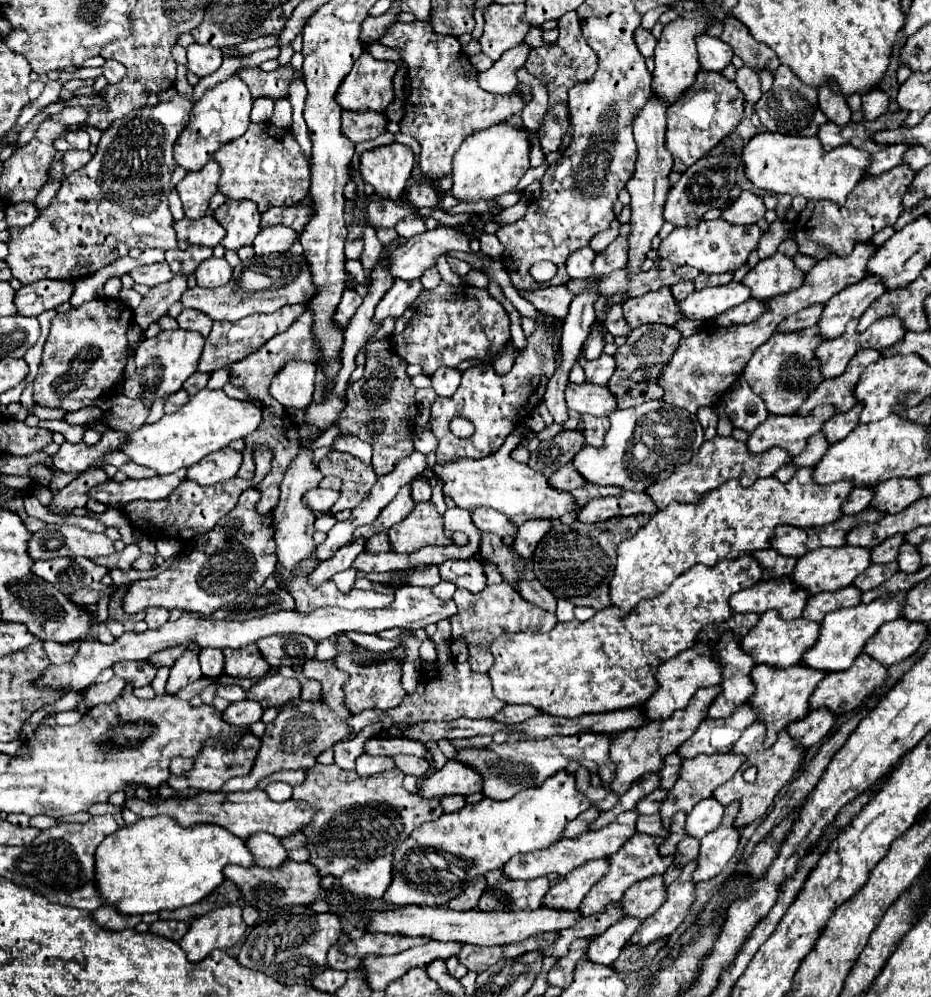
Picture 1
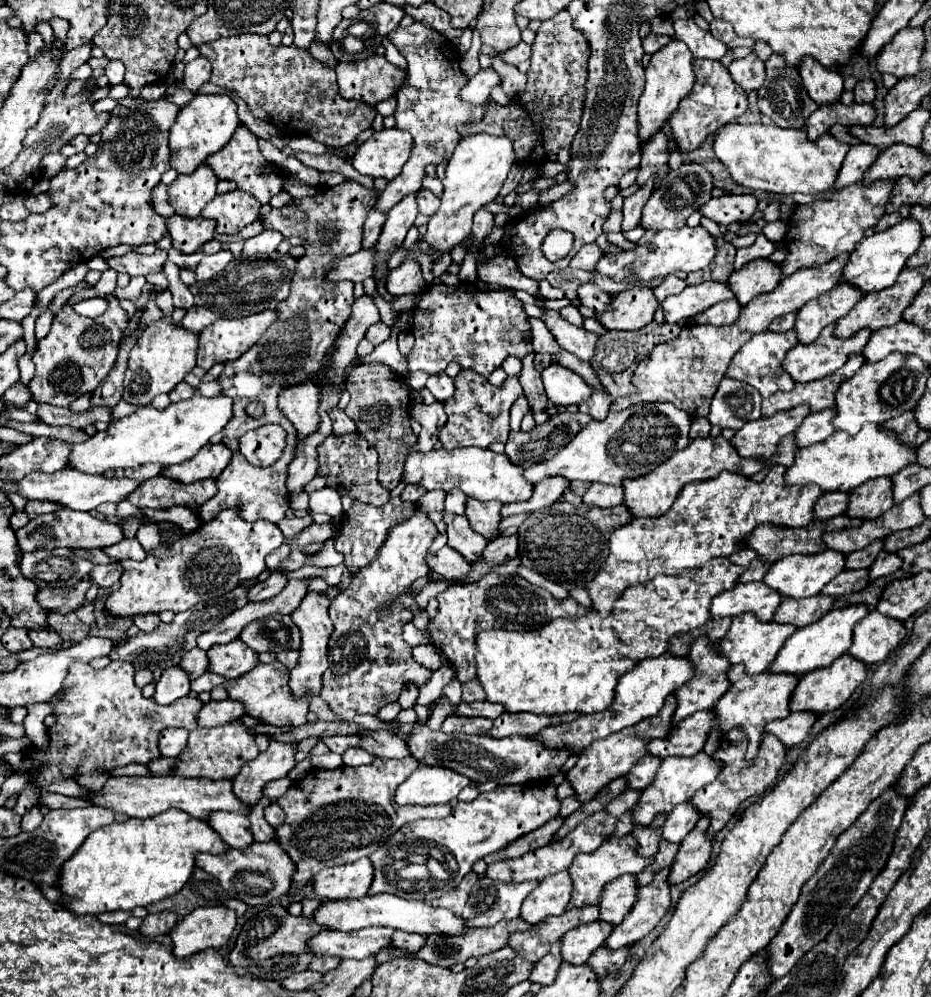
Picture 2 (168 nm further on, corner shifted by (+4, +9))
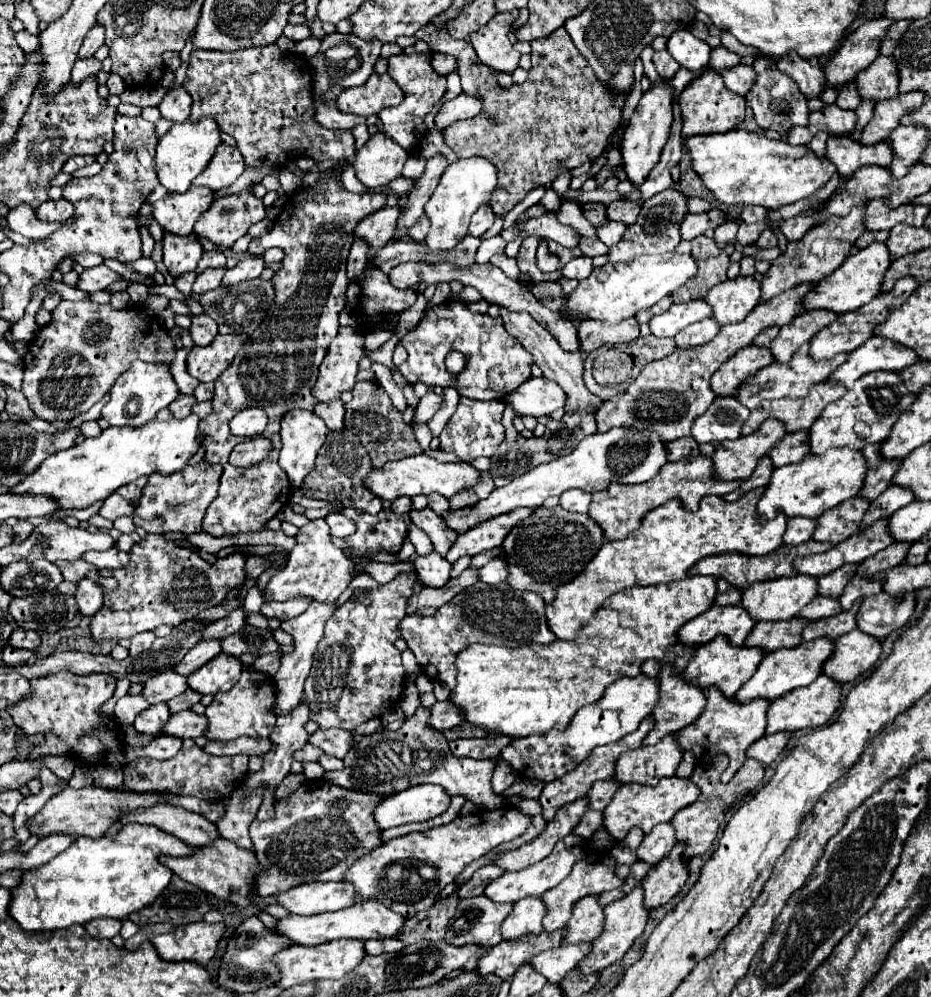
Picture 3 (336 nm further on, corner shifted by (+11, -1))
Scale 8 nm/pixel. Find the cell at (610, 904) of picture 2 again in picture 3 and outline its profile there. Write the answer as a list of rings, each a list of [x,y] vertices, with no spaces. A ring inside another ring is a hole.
[[[589,895],[577,901],[573,907],[573,919],[565,925],[565,945],[569,943],[591,943],[603,931],[603,909],[597,903],[597,895]]]

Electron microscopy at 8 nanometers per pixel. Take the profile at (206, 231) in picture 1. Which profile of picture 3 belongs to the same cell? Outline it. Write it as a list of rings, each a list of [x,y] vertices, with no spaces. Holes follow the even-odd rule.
[[[163,235],[163,263],[171,277],[181,277],[187,271],[195,271],[201,255],[203,247],[197,243],[197,235]]]

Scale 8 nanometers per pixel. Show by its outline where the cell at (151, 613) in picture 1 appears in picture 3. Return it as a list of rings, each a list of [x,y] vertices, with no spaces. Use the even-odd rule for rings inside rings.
[[[151,631],[135,635],[135,637],[131,639],[131,647],[129,647],[129,655],[131,655],[131,657],[135,657],[137,653],[145,653],[145,651],[149,651],[149,647],[151,647],[151,643],[153,643],[153,641],[155,641],[155,635],[153,635]]]

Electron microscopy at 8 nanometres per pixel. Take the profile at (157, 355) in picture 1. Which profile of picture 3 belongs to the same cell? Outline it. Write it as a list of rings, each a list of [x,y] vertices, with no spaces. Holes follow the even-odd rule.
[[[137,361],[129,371],[125,371],[117,383],[111,387],[111,399],[103,407],[101,417],[109,425],[121,425],[121,427],[141,427],[149,423],[157,411],[169,407],[171,401],[175,401],[179,395],[179,389],[169,373],[167,365],[155,365],[155,363],[143,363]]]

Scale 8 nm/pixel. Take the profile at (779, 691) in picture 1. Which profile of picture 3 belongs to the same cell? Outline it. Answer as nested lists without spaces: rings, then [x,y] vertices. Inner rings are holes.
[[[707,687],[703,689],[703,693],[707,697],[705,711],[691,725],[677,731],[673,739],[683,753],[689,751],[691,755],[695,755],[695,759],[701,759],[703,755],[727,755],[729,765],[721,775],[721,783],[729,783],[737,769],[745,763],[747,747],[765,735],[769,703],[765,703],[765,699],[753,699],[753,703],[739,705],[733,699],[725,699],[717,687]]]

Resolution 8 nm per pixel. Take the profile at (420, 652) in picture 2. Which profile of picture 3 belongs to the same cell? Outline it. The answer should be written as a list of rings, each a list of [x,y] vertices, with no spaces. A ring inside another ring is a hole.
[[[419,707],[413,717],[405,719],[405,723],[397,731],[379,731],[359,739],[359,745],[345,755],[343,763],[345,769],[341,771],[327,771],[325,781],[351,789],[351,791],[369,791],[379,793],[383,797],[405,791],[413,785],[433,783],[441,785],[447,795],[455,797],[461,795],[475,803],[479,809],[493,809],[499,807],[497,795],[491,791],[491,773],[495,763],[489,759],[475,761],[475,759],[457,759],[451,755],[447,747],[447,739],[441,731],[435,731],[427,725],[429,709]]]

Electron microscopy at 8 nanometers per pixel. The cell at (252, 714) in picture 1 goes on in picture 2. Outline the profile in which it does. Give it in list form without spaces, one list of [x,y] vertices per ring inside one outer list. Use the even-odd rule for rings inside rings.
[[[208,701],[198,715],[198,725],[200,727],[218,727],[226,725],[230,721],[238,721],[244,715],[244,705],[238,701]]]

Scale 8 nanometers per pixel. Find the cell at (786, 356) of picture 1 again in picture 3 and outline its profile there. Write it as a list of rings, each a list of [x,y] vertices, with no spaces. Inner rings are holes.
[[[749,345],[741,351],[737,351],[729,361],[725,361],[711,377],[711,389],[719,397],[735,395],[741,381],[745,381],[749,375],[755,375],[761,367],[773,363],[773,355],[769,349]]]

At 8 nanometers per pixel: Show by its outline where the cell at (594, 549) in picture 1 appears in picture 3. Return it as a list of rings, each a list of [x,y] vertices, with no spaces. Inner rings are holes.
[[[557,505],[553,509],[539,507],[539,511],[533,511],[533,515],[511,529],[501,547],[505,549],[509,561],[531,573],[535,581],[547,583],[557,589],[585,569],[585,565],[601,549],[603,541],[605,539],[601,529],[595,521],[591,521],[589,515],[569,513],[561,505]]]

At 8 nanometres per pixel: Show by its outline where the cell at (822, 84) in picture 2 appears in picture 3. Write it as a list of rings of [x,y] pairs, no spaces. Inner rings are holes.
[[[789,51],[789,55],[781,55],[781,59],[773,59],[777,63],[777,69],[781,73],[789,75],[801,89],[805,97],[819,97],[823,93],[823,71],[813,61],[801,59],[795,51]]]

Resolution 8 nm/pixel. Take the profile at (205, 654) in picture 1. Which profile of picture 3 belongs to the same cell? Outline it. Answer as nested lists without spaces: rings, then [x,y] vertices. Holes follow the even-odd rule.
[[[165,671],[161,675],[151,677],[147,683],[143,683],[143,691],[141,695],[147,699],[147,703],[163,703],[169,701],[177,695],[181,695],[183,691],[187,691],[187,677],[173,673],[173,671]]]

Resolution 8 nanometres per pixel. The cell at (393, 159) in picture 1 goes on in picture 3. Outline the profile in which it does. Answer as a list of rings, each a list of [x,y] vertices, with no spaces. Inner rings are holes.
[[[375,133],[361,149],[355,151],[353,169],[363,185],[375,189],[399,177],[407,157],[409,153],[401,149],[401,145],[397,145],[385,133]]]

